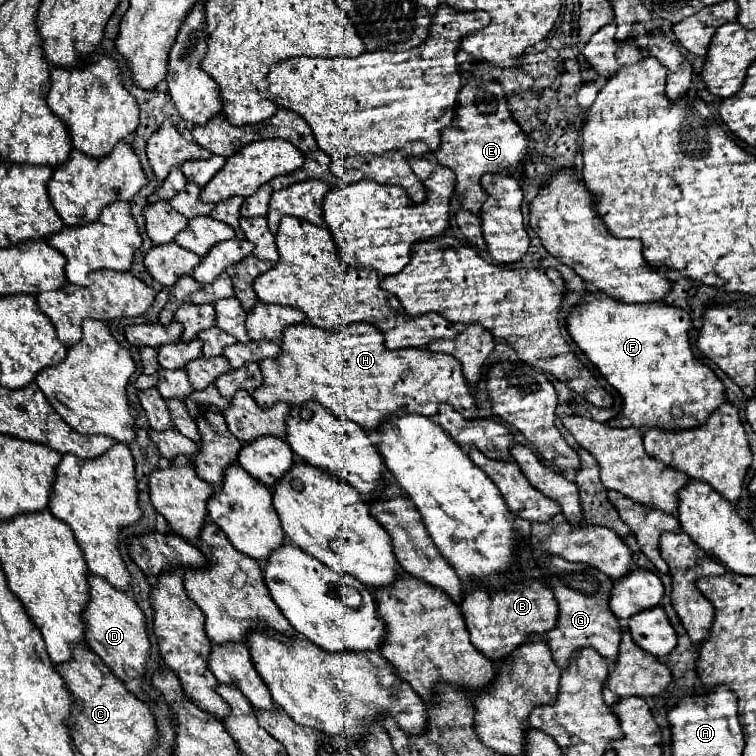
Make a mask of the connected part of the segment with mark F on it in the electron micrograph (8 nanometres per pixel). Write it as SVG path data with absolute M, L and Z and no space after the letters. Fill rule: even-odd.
M590 293L588 297L584 297L582 301L576 303L576 307L566 315L566 327L568 327L568 333L570 337L574 339L574 343L586 353L586 357L600 369L600 373L604 375L604 379L622 395L622 411L612 419L612 425L614 427L636 427L636 429L648 429L648 427L662 427L662 429L690 429L690 427L696 427L700 423L704 423L708 419L708 415L718 409L718 405L722 405L726 401L726 393L724 393L724 385L722 381L714 375L714 371L710 367L706 367L702 361L698 361L692 351L690 351L690 335L688 331L692 329L692 319L686 311L678 309L678 307L672 307L672 305L666 305L662 301L658 303L622 303L622 301L616 301L612 299L610 295L606 293Z

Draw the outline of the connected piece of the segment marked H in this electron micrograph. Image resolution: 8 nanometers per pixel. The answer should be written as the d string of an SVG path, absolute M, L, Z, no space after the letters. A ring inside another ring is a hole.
M300 323L300 325L288 325L282 331L282 353L274 359L260 361L260 371L264 377L264 383L252 393L256 403L266 409L272 407L278 401L286 401L290 405L302 405L306 401L318 401L322 407L328 411L352 419L364 429L378 429L380 423L400 411L412 411L412 413L422 413L426 417L434 417L438 413L440 403L452 405L458 413L464 417L474 417L476 415L476 401L470 393L470 387L466 385L466 379L462 375L460 363L446 353L432 353L429 349L384 349L384 339L382 333L370 325L370 323L350 323L344 325L338 331L330 329L320 329L310 323Z

